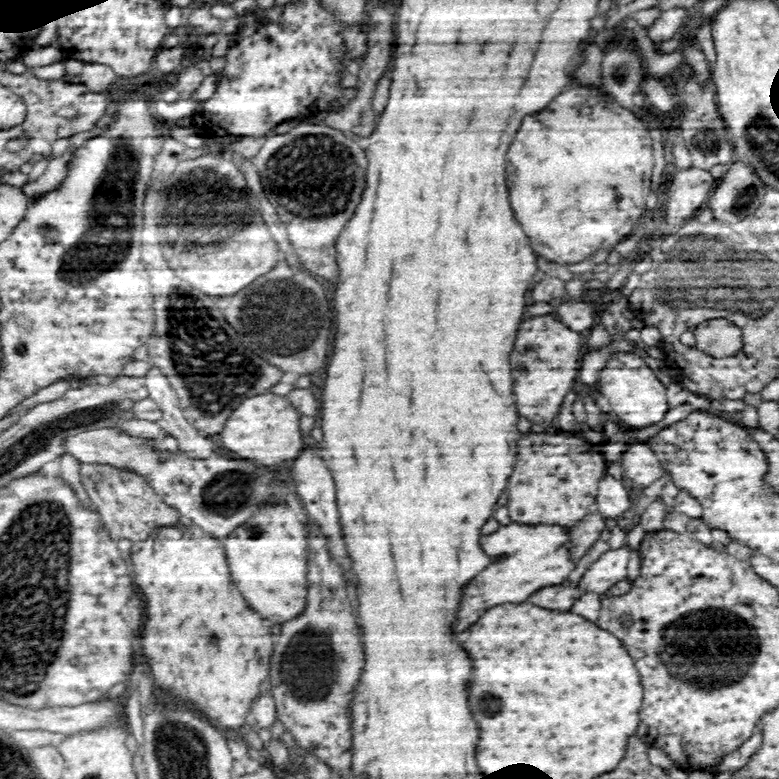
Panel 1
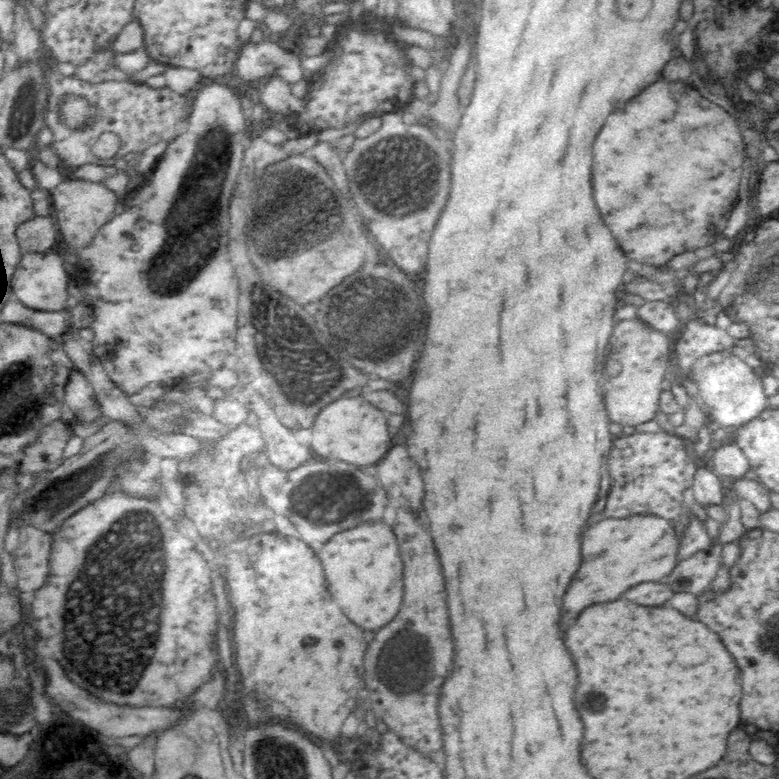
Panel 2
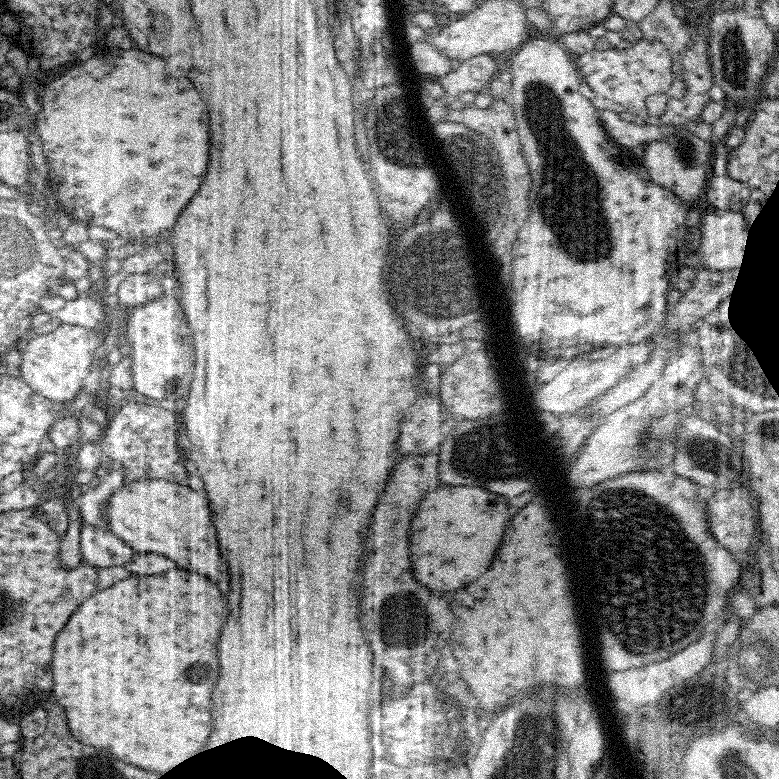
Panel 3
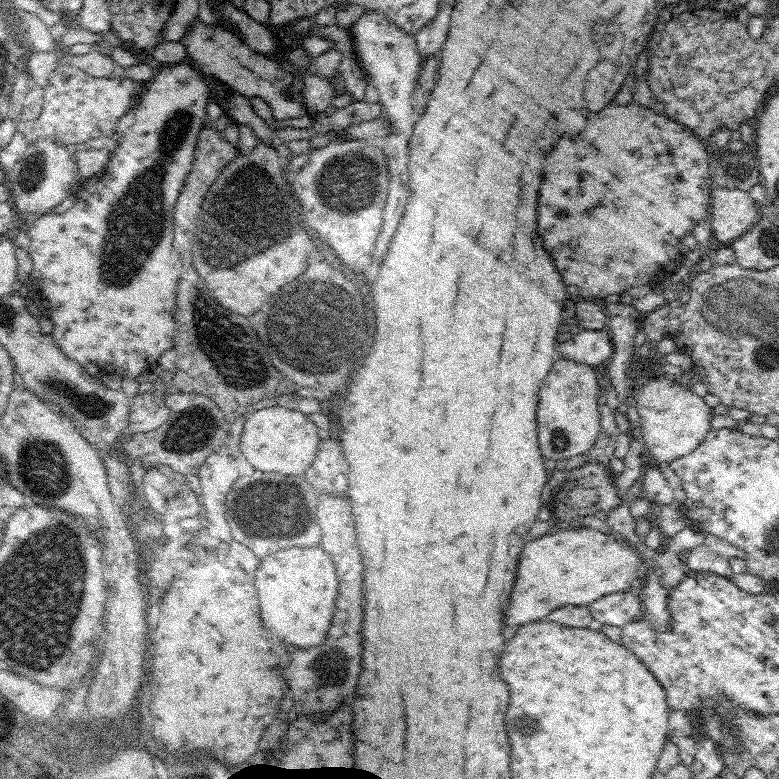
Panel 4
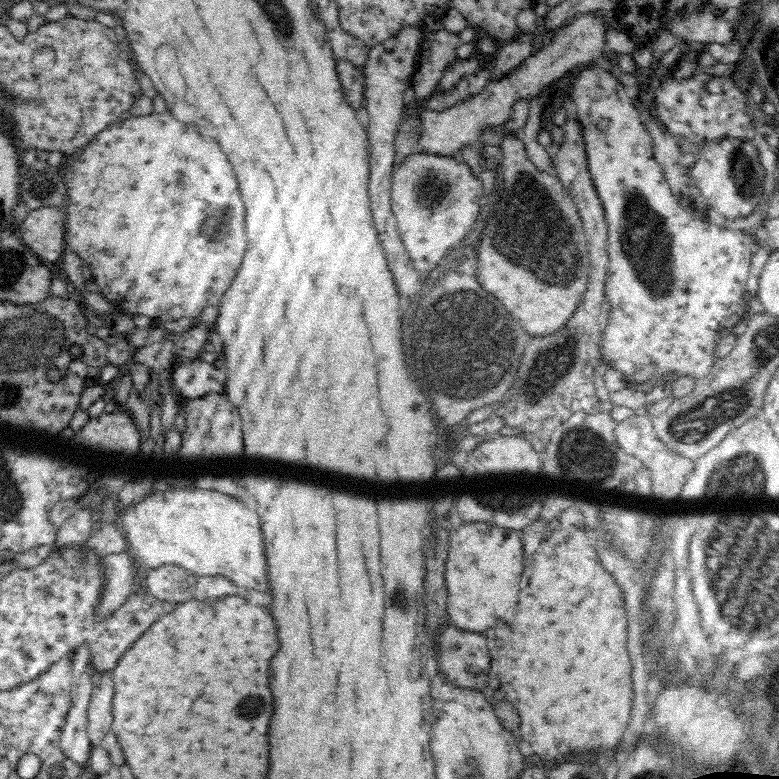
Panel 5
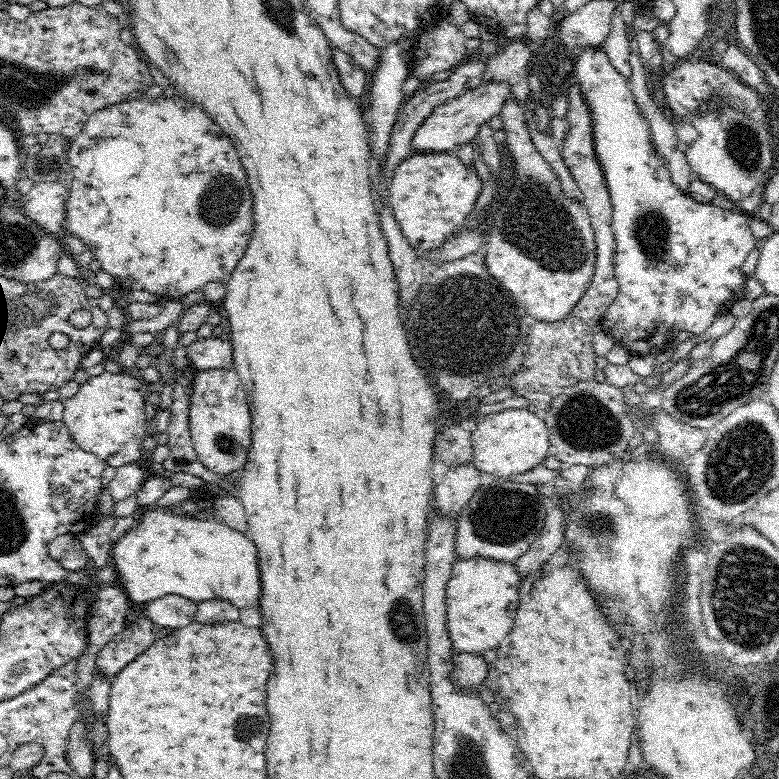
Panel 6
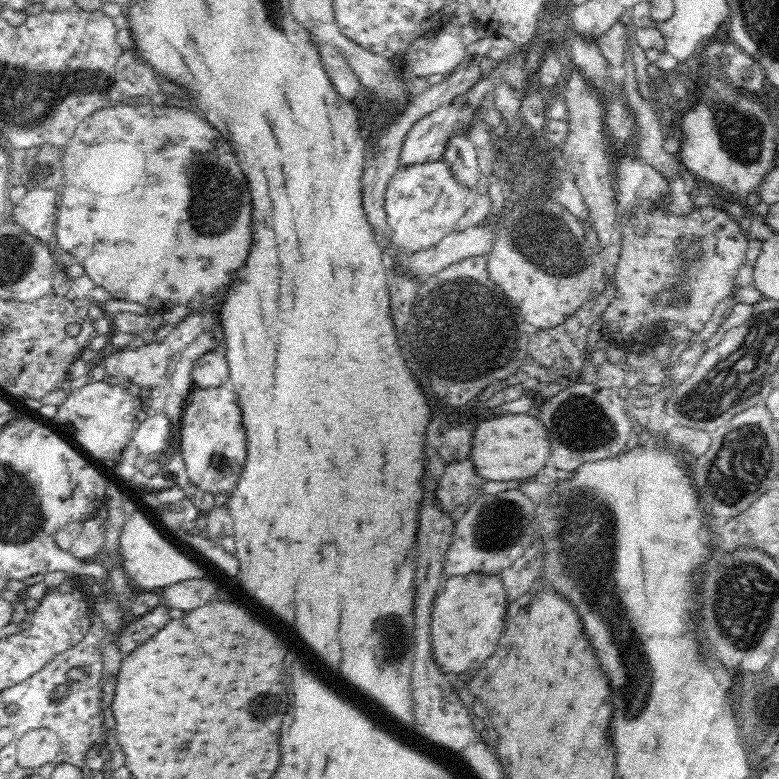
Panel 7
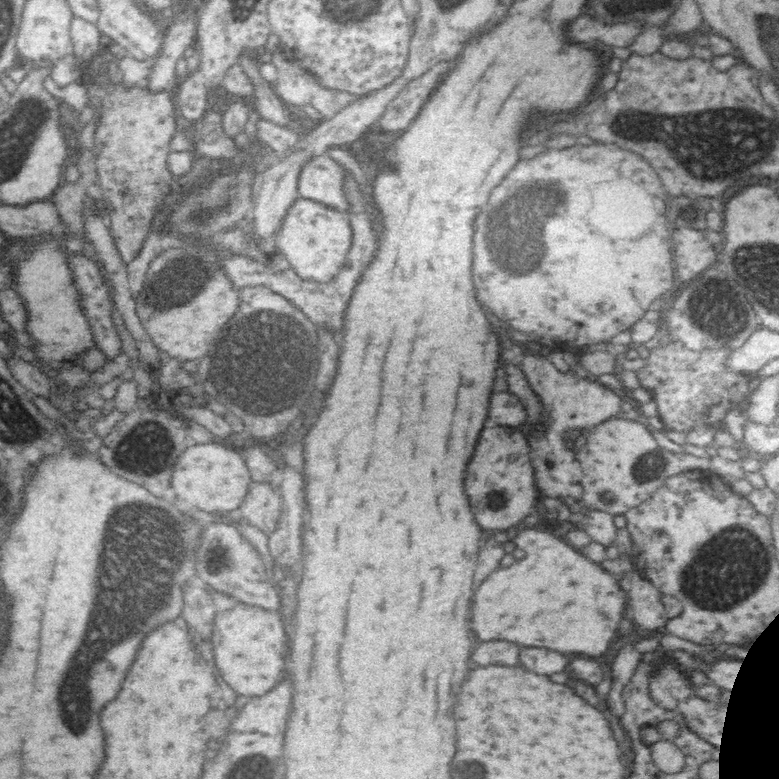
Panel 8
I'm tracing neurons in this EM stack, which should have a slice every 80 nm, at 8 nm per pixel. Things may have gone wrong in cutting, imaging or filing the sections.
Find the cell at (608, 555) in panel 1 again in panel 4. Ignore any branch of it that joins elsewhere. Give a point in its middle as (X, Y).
(614, 610)

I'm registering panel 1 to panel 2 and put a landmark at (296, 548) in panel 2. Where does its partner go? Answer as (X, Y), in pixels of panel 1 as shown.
(201, 545)

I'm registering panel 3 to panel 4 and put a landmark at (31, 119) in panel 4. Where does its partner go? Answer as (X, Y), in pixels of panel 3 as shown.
(687, 91)

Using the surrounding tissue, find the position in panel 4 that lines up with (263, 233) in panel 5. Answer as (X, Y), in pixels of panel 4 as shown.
(514, 218)

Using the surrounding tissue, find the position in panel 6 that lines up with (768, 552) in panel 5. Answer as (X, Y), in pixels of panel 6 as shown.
(766, 580)

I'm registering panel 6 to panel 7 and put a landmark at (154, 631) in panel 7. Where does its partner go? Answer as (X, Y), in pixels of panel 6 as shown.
(142, 646)

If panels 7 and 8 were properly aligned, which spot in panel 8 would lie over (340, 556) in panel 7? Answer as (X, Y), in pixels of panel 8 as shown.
(373, 583)

